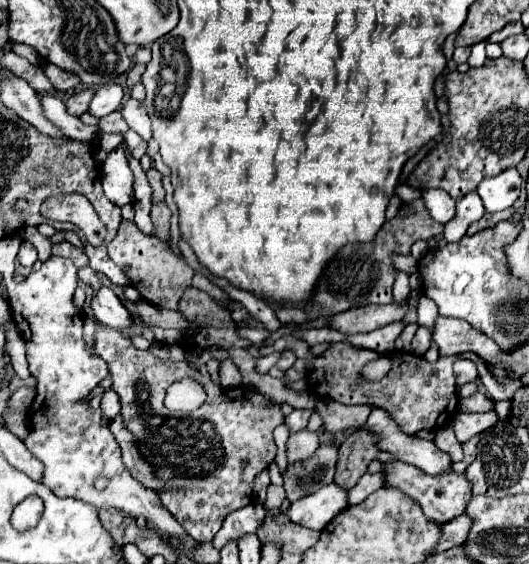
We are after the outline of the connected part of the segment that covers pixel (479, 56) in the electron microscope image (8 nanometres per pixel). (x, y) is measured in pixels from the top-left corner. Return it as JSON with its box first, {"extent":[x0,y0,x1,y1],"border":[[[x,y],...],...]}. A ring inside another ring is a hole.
{"extent":[467,41,486,68],"border":[[[482,41],[471,47],[471,54],[467,63],[471,68],[480,67],[486,59],[486,41]]]}

